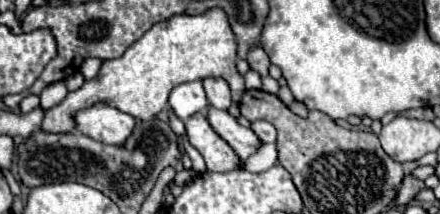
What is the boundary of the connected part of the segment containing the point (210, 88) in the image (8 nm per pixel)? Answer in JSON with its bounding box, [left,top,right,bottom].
[202,78,232,110]

